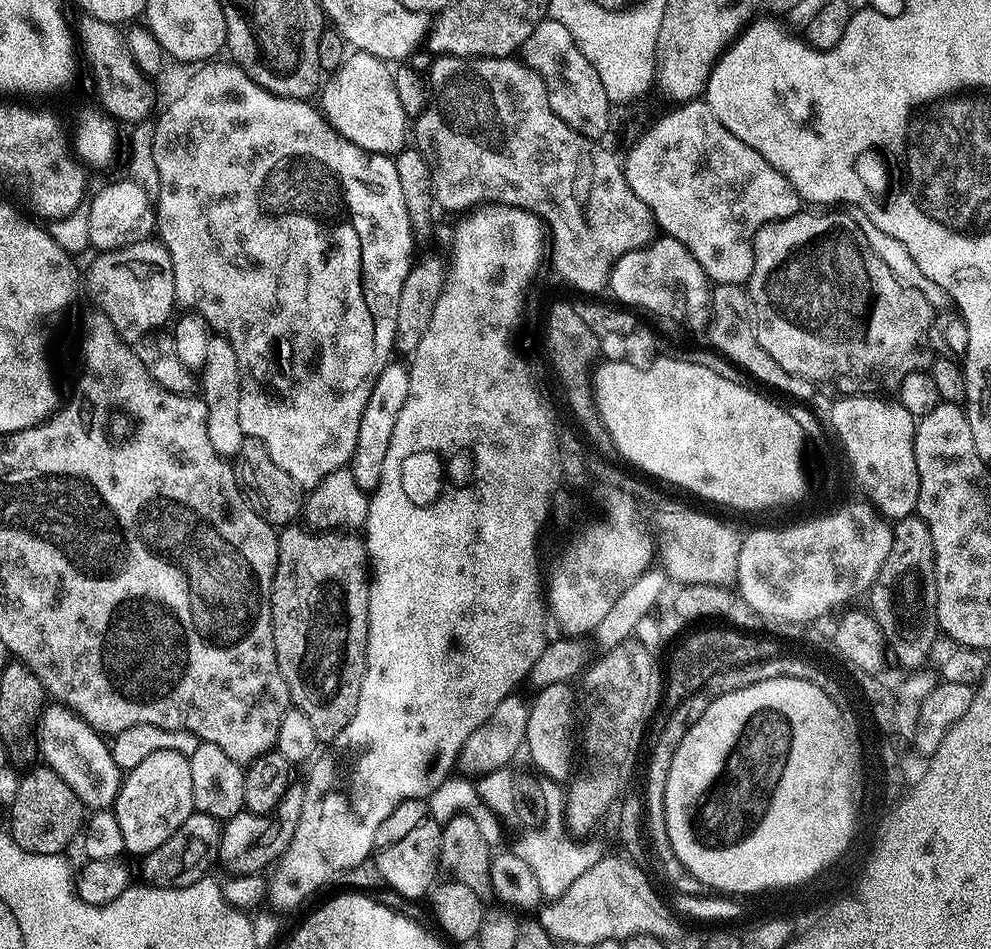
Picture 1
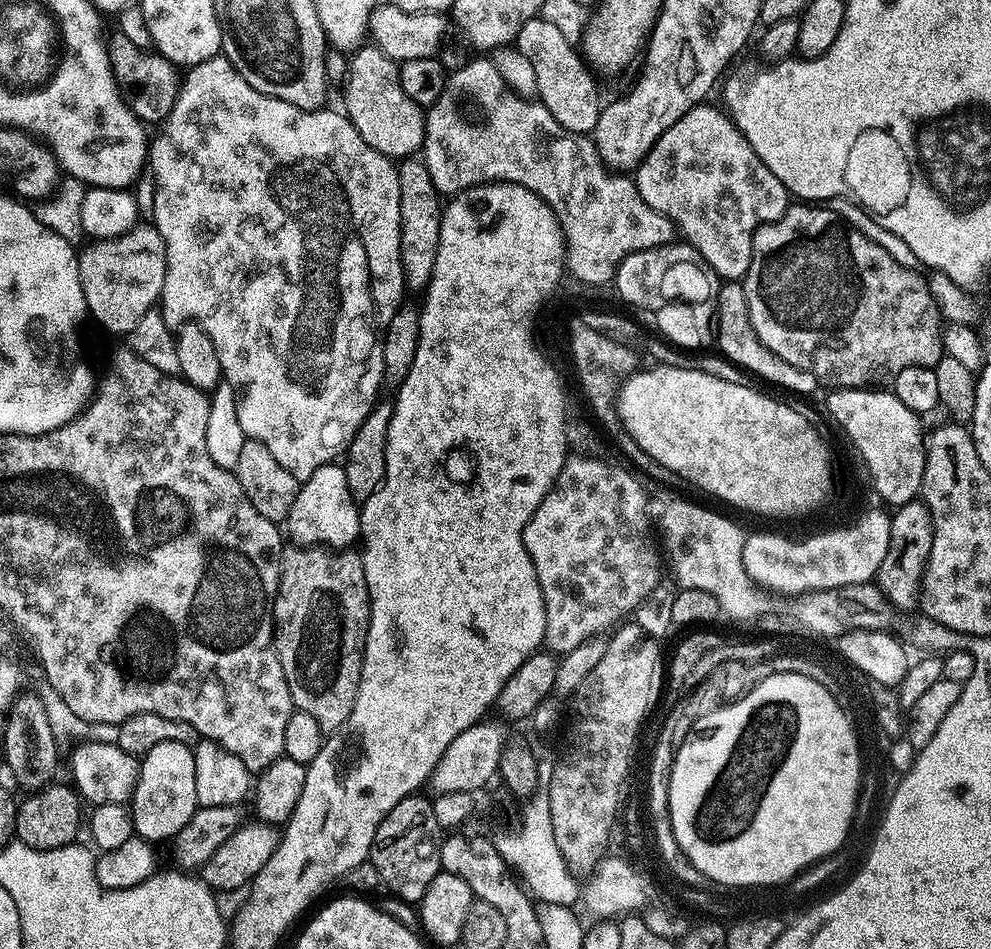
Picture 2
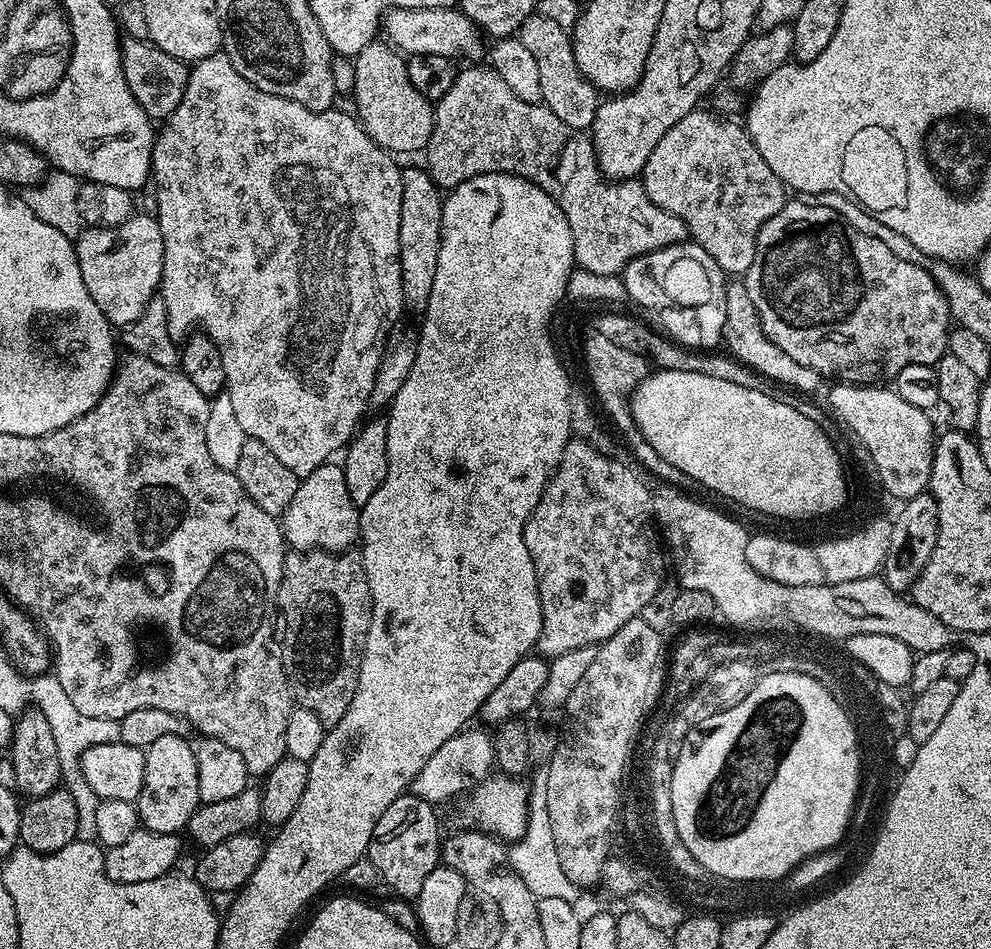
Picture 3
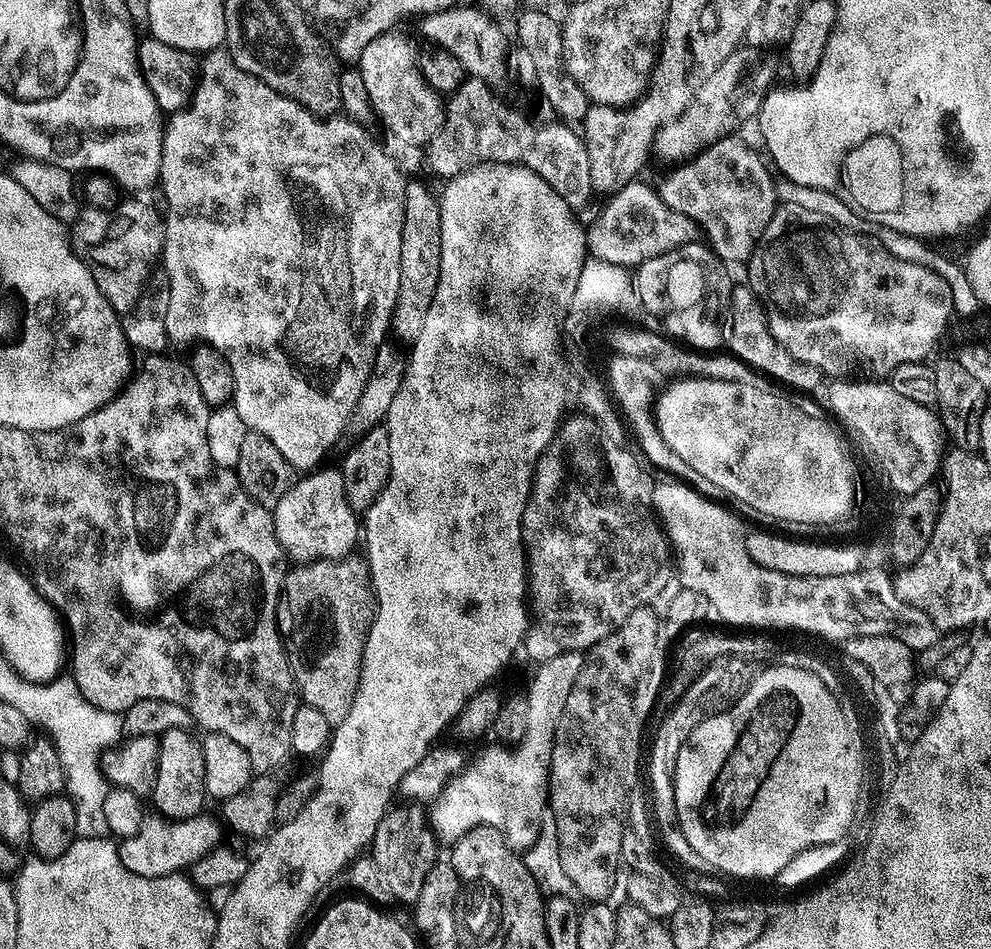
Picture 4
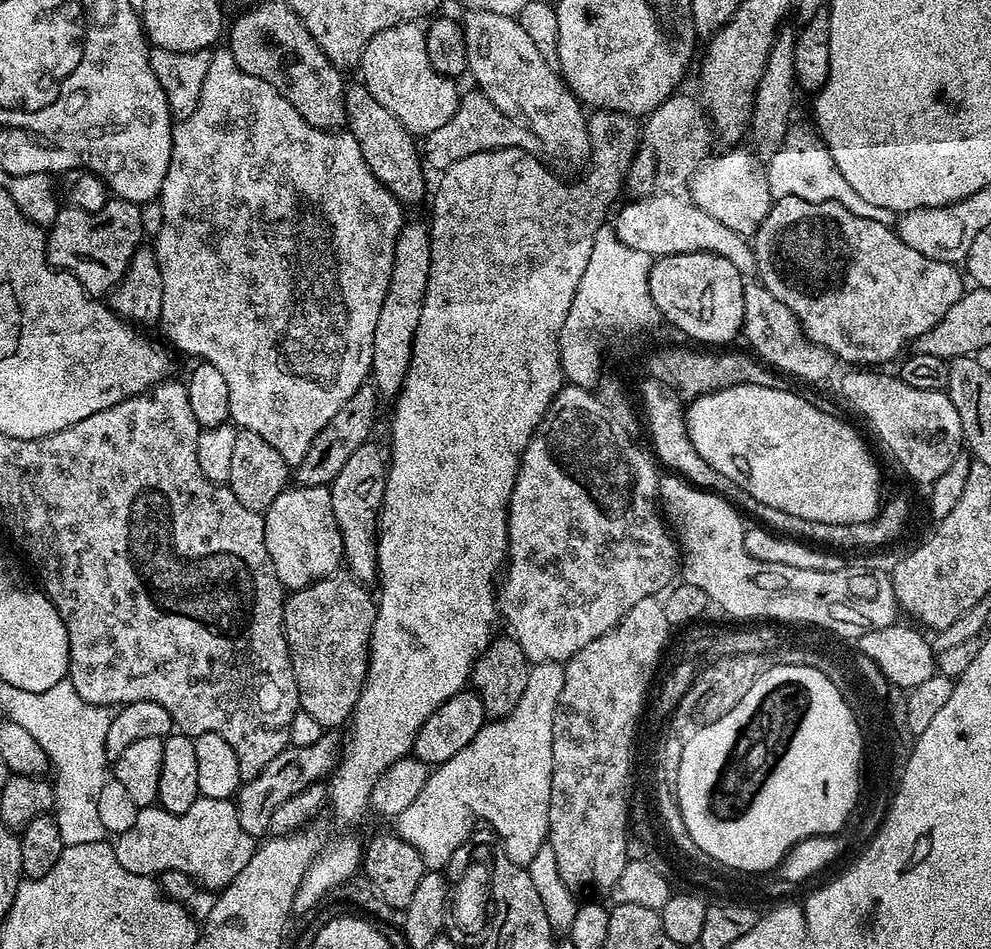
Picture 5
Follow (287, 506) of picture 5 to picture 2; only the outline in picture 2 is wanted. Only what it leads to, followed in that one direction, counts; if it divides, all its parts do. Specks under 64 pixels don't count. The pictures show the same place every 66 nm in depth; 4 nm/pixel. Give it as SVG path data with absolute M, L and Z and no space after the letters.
M339 463L318 466L310 478L300 485L294 498L294 506L290 506L290 514L286 521L286 532L293 536L300 546L323 546L329 550L348 550L352 543L360 540L360 508L358 501L350 494L350 486L346 482L346 474Z

